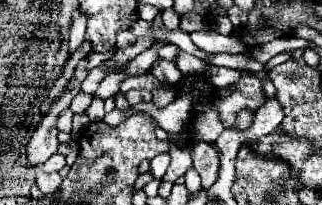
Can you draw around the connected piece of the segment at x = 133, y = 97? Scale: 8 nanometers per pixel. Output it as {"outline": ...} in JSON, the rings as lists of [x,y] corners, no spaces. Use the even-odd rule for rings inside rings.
{"outline":[[[130,90],[126,92],[126,100],[130,104],[140,104],[140,102],[150,102],[152,100],[152,94],[148,90]]]}

